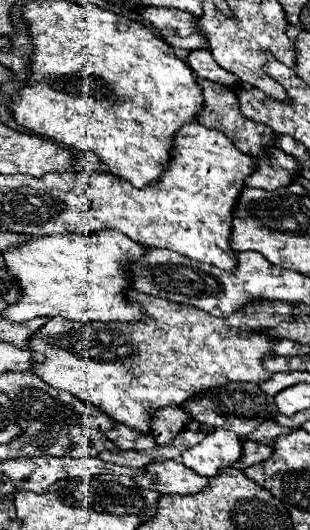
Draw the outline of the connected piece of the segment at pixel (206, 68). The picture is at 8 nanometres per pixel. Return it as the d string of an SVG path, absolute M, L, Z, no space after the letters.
M194 50L194 52L190 52L186 56L186 60L188 60L190 68L194 70L194 74L198 78L206 78L206 80L212 80L212 82L220 82L220 84L224 84L224 86L228 86L232 90L234 90L234 84L242 84L238 80L238 76L222 70L218 66L218 62L214 62L214 56L210 56L210 50L208 52L206 50Z

